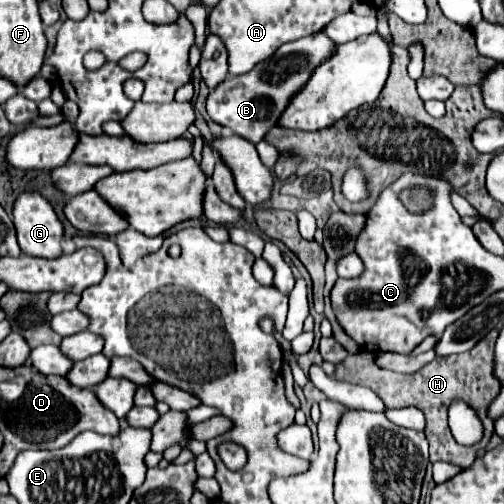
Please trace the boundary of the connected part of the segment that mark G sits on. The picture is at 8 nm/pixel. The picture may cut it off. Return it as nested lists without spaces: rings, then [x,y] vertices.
[[[34,190],[22,192],[14,202],[14,226],[24,254],[38,258],[58,258],[64,226],[52,204]]]

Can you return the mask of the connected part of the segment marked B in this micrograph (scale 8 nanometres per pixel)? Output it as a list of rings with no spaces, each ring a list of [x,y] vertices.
[[[316,32],[296,42],[280,46],[276,54],[260,62],[248,74],[230,76],[212,90],[206,102],[210,118],[222,126],[232,128],[236,134],[254,144],[260,142],[268,134],[268,130],[276,126],[278,118],[290,104],[290,98],[298,94],[298,90],[302,90],[302,86],[310,80],[314,68],[318,68],[336,54],[336,46],[338,44],[330,40],[324,32]]]

